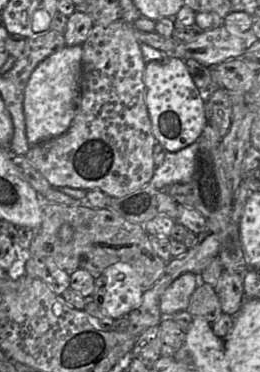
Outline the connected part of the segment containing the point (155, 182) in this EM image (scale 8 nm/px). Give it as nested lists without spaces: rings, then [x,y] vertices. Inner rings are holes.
[[[198,140],[177,152],[167,152],[163,163],[154,170],[148,185],[165,190],[174,183],[188,183],[195,173]]]

